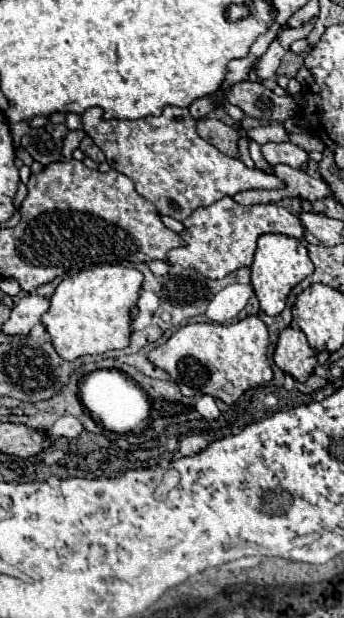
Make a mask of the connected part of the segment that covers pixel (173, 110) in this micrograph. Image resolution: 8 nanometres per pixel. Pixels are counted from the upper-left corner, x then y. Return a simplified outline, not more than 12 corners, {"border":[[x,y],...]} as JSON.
{"border":[[182,107],[82,113],[108,165],[158,213],[280,181],[200,139]]}

